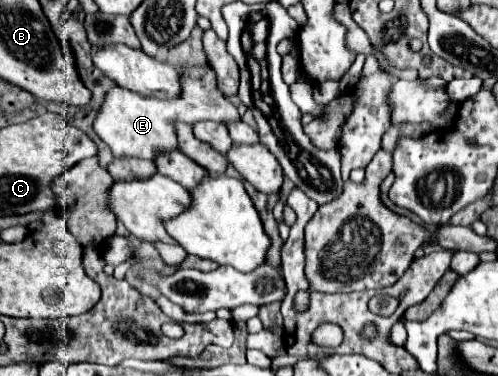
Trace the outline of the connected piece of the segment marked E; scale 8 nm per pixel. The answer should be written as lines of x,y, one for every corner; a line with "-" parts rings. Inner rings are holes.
197,67
185,69
181,77
183,93
181,99
171,101
157,101
149,97
141,97
129,89
115,87
107,93
105,103
95,119
97,135
111,147
117,159
149,159
155,161
159,155
171,153
177,149
177,135
171,121
181,121
194,124
198,121
217,121
217,123
235,123
239,121
239,113
235,105
231,105
215,85
215,75
211,67

